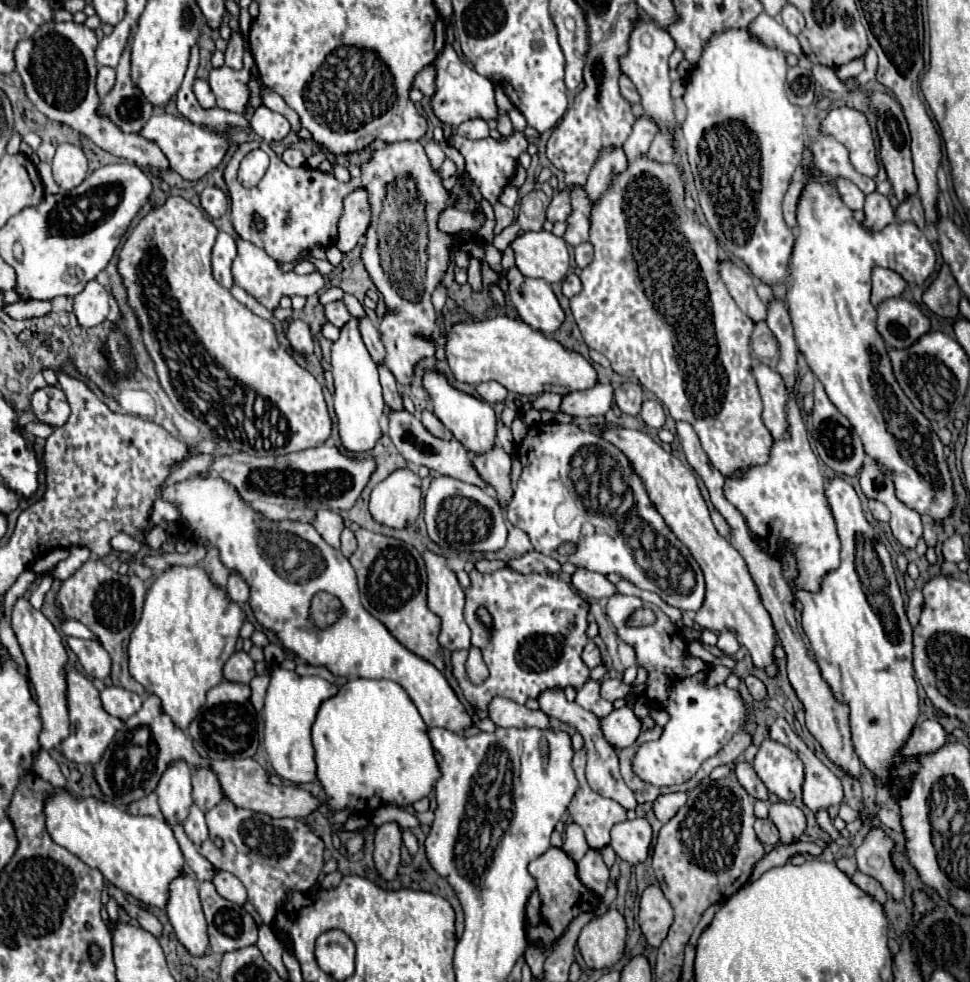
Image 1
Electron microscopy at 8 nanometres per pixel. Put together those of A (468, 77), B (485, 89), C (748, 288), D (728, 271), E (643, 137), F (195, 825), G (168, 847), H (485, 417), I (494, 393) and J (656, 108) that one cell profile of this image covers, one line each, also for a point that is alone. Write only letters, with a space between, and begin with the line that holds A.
A B
C D
E
F
G
H
I
J

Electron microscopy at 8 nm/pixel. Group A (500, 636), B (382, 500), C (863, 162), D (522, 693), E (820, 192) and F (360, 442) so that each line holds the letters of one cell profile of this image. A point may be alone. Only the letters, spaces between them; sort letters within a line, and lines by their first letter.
A D
B
C
E
F

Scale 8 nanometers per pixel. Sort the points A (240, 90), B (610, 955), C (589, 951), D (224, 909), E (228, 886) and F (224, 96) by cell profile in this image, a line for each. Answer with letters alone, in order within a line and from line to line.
A F
B C
D
E

